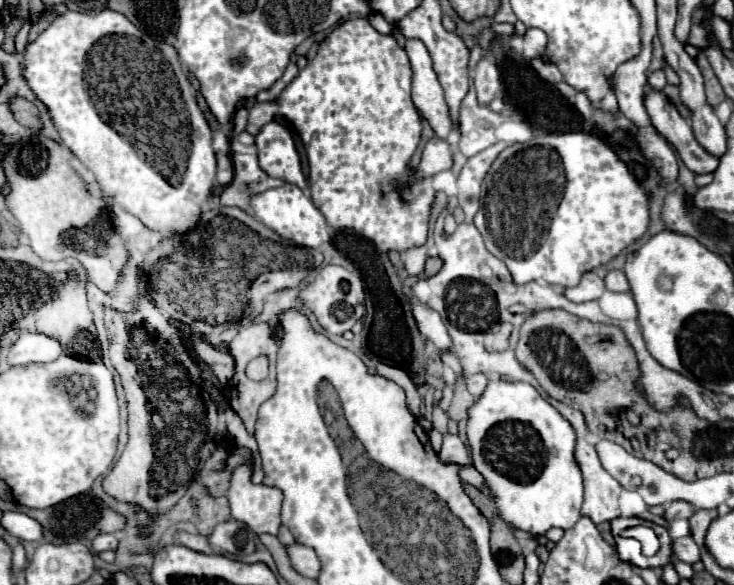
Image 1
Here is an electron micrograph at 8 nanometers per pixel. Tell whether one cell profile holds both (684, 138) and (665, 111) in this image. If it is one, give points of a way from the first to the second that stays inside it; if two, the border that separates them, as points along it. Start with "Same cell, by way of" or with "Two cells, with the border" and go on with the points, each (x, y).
Same cell, by way of (670, 131)

